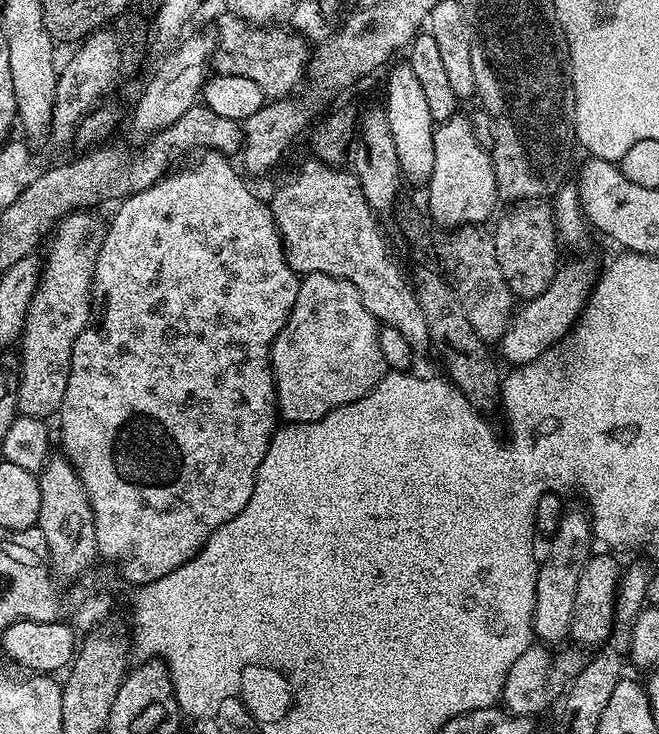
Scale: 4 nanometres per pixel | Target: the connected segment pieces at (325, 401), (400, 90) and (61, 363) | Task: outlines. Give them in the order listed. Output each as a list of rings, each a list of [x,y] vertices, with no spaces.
[[[321,272],[307,273],[301,279],[290,318],[272,343],[272,378],[276,382],[279,419],[288,424],[314,423],[335,408],[358,402],[358,398],[370,394],[370,390],[374,390],[385,372],[389,371],[388,364],[382,358],[382,346],[378,346],[380,329],[374,314],[362,306],[362,298],[350,282]]]
[[[407,62],[395,64],[387,69],[388,81],[384,84],[384,92],[388,97],[382,101],[382,107],[390,122],[390,134],[394,134],[394,151],[398,154],[401,177],[407,183],[409,180],[412,184],[424,186],[430,174],[434,174],[434,121],[414,70],[410,70]]]
[[[77,210],[65,216],[54,228],[50,236],[52,249],[48,252],[48,260],[43,261],[40,284],[36,288],[34,298],[30,302],[30,310],[26,314],[24,335],[18,341],[18,367],[20,385],[18,386],[18,412],[22,416],[33,416],[47,421],[48,416],[55,417],[62,406],[62,398],[66,394],[66,382],[70,382],[70,362],[74,354],[74,342],[88,327],[92,318],[92,275],[96,269],[96,259],[100,253],[100,244],[104,240],[105,225],[88,210]]]

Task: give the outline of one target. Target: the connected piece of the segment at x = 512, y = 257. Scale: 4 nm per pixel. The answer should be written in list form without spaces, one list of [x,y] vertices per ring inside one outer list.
[[[524,202],[509,208],[512,209],[500,221],[495,221],[496,228],[494,227],[492,232],[494,250],[498,250],[498,266],[502,270],[502,278],[506,278],[506,286],[511,290],[513,297],[527,302],[546,291],[557,272],[556,259],[559,258],[561,249],[558,247],[556,219],[552,216],[551,207],[544,202]]]

